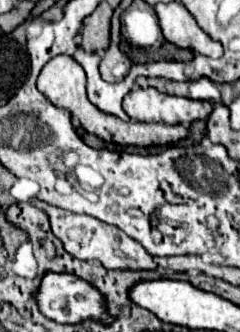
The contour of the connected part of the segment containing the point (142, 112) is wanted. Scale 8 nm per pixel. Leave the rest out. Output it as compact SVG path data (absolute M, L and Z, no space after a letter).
M136 87L124 97L124 111L138 121L164 121L168 125L180 123L190 127L196 119L208 119L212 113L212 103L166 95L154 87Z

